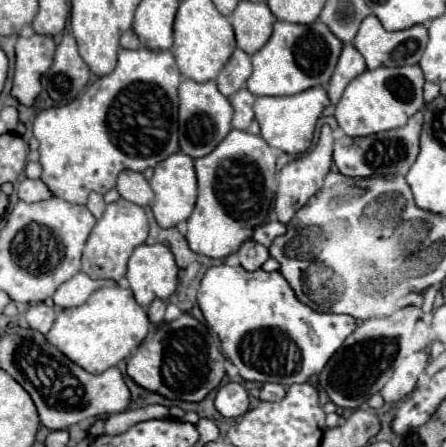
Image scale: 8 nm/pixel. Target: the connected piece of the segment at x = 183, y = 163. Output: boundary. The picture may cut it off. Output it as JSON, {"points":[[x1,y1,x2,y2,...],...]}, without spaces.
{"points":[[184,152,170,154,164,162,154,168,154,176,150,178,150,186,154,190,152,212,156,222,162,228,172,228,184,220,188,220,190,212,196,204,196,172,194,172,194,158,186,156]]}

